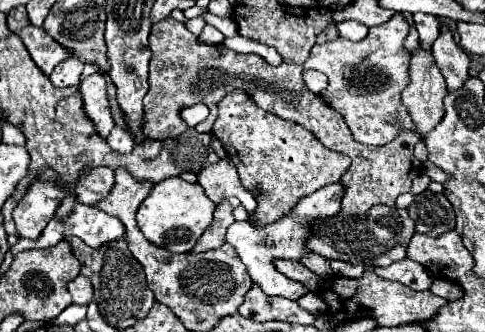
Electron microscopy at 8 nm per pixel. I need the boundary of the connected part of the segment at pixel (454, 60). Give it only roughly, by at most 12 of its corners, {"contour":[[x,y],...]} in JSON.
{"contour":[[441,21],[431,53],[447,89],[469,77],[469,55]]}

